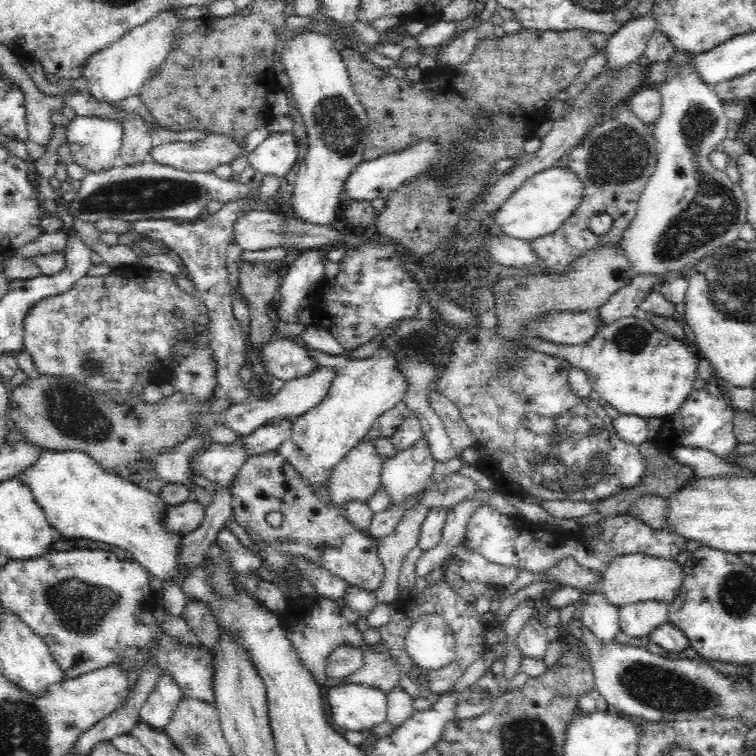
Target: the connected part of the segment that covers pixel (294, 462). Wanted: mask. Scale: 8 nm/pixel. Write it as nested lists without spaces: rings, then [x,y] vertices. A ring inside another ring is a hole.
[[[300,335],[294,339],[286,340],[294,340],[300,346],[304,346],[321,366],[334,369],[334,375],[336,375],[334,376],[334,382],[329,386],[328,394],[326,394],[322,402],[315,408],[308,410],[305,414],[292,419],[289,440],[286,440],[286,442],[283,442],[275,449],[277,454],[291,466],[294,466],[294,469],[303,477],[304,483],[308,484],[314,492],[323,496],[323,483],[326,480],[326,474],[330,472],[330,468],[336,466],[343,456],[367,433],[367,430],[370,430],[372,423],[375,421],[375,418],[378,418],[378,415],[384,414],[386,410],[391,410],[405,398],[410,389],[410,382],[407,374],[401,368],[399,356],[393,352],[393,348],[389,349],[389,346],[380,346],[370,358],[357,360],[349,354],[332,356],[332,354],[312,349]]]

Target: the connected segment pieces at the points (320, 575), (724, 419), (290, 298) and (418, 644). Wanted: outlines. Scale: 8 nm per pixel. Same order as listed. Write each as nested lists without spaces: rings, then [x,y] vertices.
[[[301,558],[296,560],[296,565],[302,569],[304,577],[308,577],[310,581],[314,582],[318,593],[324,597],[340,600],[346,594],[346,590],[351,586],[346,580],[334,576],[331,572],[323,568],[317,568],[314,564],[307,564]]]
[[[715,381],[708,382],[700,389],[693,390],[676,413],[663,418],[662,430],[652,439],[653,444],[660,450],[665,448],[668,453],[675,446],[703,448],[722,458],[738,444],[733,433],[734,412]]]
[[[326,248],[306,249],[290,265],[287,274],[281,277],[277,290],[277,298],[273,304],[277,322],[282,324],[298,323],[302,317],[301,307],[304,306],[311,289],[325,278],[323,258],[326,257]]]
[[[422,614],[407,628],[404,652],[421,670],[438,670],[452,662],[455,640],[440,614]]]

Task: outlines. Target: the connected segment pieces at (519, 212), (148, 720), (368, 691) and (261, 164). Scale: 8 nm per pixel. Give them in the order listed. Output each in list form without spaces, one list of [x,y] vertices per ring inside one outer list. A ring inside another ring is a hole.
[[[552,167],[526,179],[506,202],[499,206],[494,222],[501,226],[504,235],[522,240],[552,234],[571,214],[578,201],[582,198],[581,182],[567,167]]]
[[[167,674],[158,677],[155,689],[142,705],[139,714],[141,723],[154,732],[165,733],[174,709],[181,700],[181,692],[174,681]]]
[[[358,683],[330,688],[327,701],[336,726],[369,731],[387,719],[387,693]]]
[[[293,133],[272,134],[248,152],[248,164],[258,174],[275,176],[281,180],[290,172],[297,160],[298,149]]]

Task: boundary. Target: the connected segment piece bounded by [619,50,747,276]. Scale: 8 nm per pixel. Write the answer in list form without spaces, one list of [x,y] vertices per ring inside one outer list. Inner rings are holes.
[[[680,50],[673,53],[670,58],[674,67],[672,78],[666,78],[666,82],[658,88],[662,112],[654,122],[653,133],[657,163],[638,197],[635,217],[619,238],[621,257],[631,266],[635,276],[660,276],[684,269],[714,249],[734,244],[739,238],[740,229],[747,223],[747,202],[740,185],[716,169],[710,161],[710,154],[716,150],[716,146],[720,146],[728,136],[733,136],[733,128],[714,88],[699,80],[695,72],[683,68],[688,55],[688,52]]]

